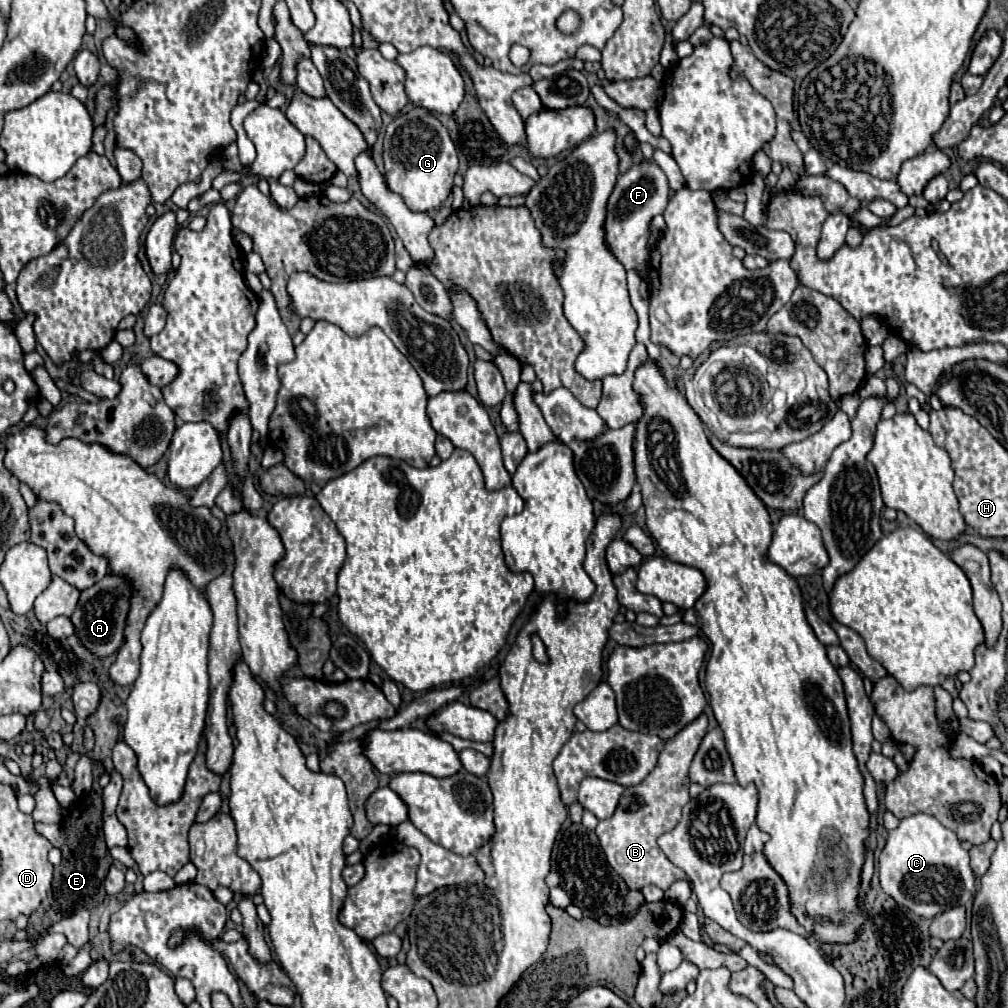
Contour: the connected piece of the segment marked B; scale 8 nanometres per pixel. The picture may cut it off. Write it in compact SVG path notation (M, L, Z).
M703 714L665 744L653 772L637 786L627 786L615 814L609 820L601 820L595 828L609 866L623 878L629 890L643 890L645 886L667 890L677 880L689 882L689 876L663 854L657 838L677 826L681 808L689 802L689 766L705 732L707 716Z

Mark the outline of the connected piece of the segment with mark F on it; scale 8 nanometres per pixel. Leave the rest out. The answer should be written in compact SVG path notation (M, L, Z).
M635 164L623 176L617 178L613 194L607 202L607 216L605 216L605 242L609 242L609 250L625 268L645 270L649 266L649 220L655 214L663 214L667 206L669 184L663 170L651 164Z

